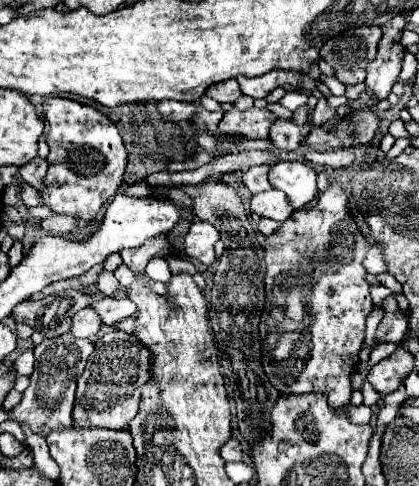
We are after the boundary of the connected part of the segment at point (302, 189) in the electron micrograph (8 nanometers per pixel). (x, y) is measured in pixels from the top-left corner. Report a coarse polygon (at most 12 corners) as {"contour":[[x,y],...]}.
{"contour":[[302,161],[270,167],[274,189],[294,209],[318,193],[316,171]]}

